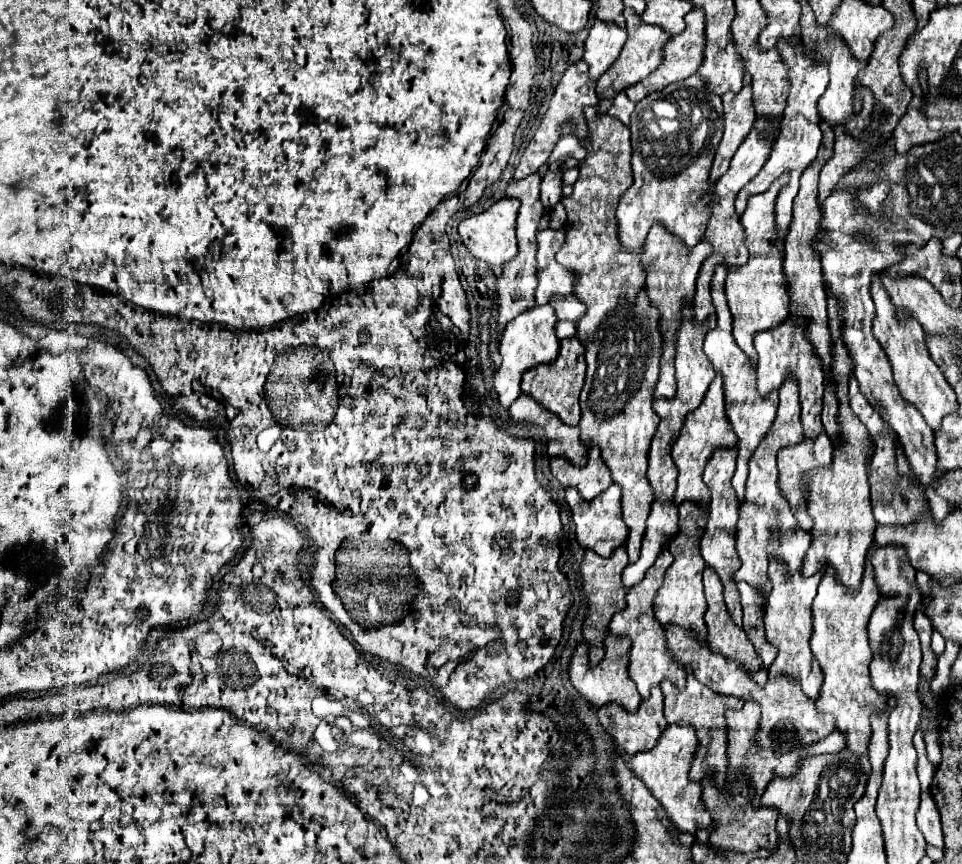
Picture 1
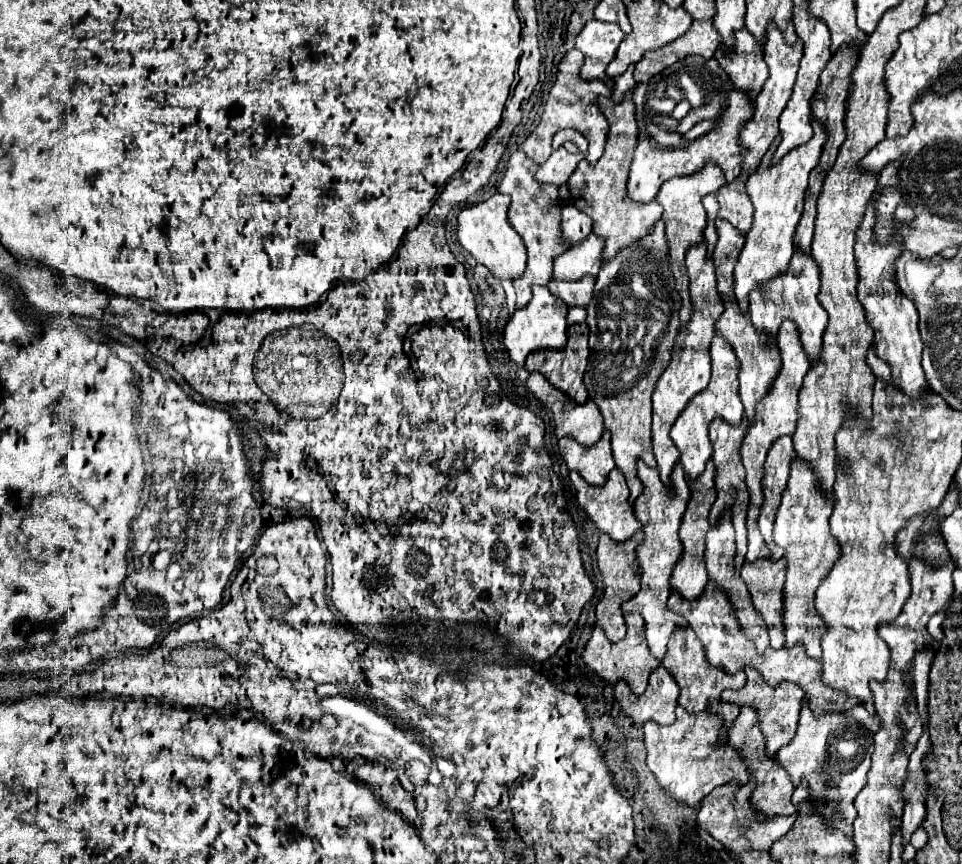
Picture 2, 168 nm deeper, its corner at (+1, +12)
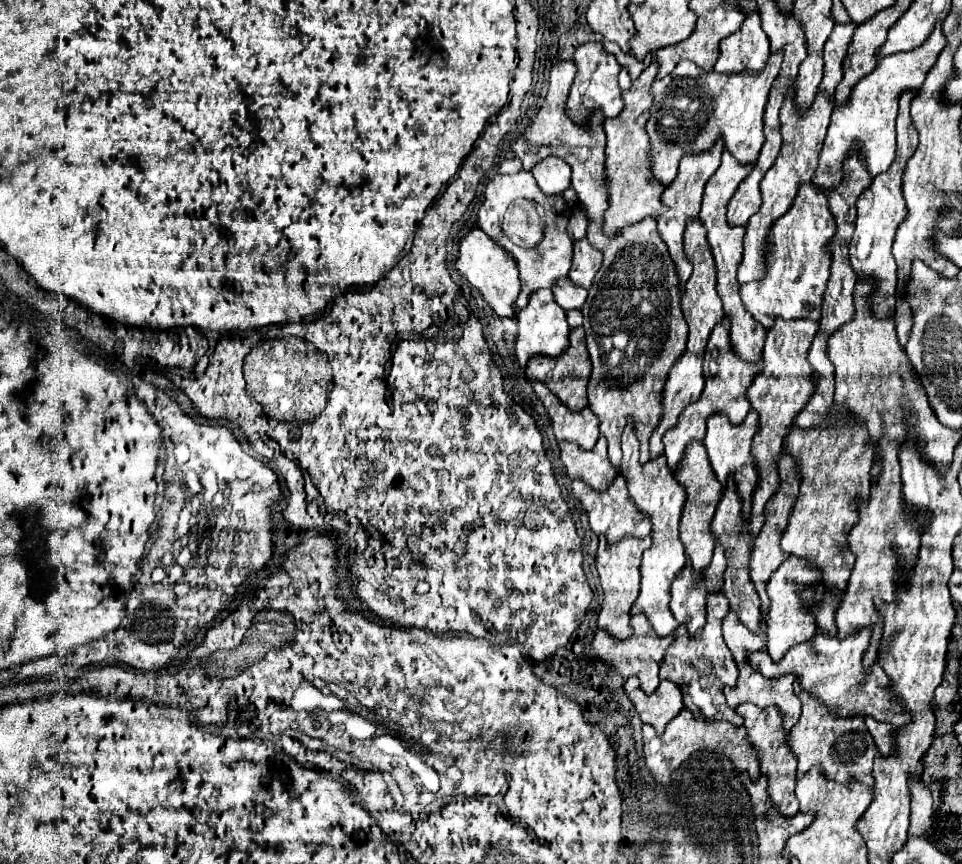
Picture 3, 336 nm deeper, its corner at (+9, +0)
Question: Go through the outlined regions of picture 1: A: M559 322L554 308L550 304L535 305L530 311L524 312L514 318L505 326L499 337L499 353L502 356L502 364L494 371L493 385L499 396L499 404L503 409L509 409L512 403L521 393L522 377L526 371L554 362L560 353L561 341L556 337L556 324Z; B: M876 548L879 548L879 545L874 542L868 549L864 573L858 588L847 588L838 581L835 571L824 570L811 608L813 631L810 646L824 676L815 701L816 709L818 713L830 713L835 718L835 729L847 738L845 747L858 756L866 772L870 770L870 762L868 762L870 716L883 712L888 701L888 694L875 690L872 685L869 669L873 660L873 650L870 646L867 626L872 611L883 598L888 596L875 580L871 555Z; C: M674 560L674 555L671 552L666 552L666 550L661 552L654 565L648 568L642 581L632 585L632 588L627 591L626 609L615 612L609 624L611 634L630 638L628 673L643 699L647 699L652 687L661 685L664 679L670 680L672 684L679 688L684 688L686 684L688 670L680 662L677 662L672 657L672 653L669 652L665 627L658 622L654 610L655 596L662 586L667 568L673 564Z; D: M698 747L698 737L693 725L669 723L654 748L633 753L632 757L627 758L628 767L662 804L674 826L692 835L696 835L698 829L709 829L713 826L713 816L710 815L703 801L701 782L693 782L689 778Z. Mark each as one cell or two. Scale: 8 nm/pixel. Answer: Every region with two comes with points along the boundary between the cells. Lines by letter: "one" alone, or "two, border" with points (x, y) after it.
A: one
B: one
C: one
D: one

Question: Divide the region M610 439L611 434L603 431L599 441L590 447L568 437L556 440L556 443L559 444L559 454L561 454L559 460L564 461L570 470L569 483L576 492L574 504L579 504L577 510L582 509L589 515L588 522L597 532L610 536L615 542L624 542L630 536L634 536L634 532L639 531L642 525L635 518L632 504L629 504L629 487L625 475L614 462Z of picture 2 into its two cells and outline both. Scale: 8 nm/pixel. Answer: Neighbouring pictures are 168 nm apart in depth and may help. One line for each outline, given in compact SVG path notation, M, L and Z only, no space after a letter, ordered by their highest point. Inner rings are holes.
M603 431L599 441L590 447L577 443L573 438L558 439L556 443L559 444L561 454L559 460L567 464L568 470L580 474L587 484L601 486L616 467L610 439L608 431Z
M615 467L609 473L605 484L601 486L587 484L583 477L574 471L570 471L569 478L569 483L572 484L576 492L574 504L579 504L576 507L577 510L582 509L589 515L588 522L593 525L597 532L610 536L615 542L624 542L630 536L634 536L635 531L642 528L641 523L635 518L632 504L629 504L629 487L627 486L625 475L619 468Z

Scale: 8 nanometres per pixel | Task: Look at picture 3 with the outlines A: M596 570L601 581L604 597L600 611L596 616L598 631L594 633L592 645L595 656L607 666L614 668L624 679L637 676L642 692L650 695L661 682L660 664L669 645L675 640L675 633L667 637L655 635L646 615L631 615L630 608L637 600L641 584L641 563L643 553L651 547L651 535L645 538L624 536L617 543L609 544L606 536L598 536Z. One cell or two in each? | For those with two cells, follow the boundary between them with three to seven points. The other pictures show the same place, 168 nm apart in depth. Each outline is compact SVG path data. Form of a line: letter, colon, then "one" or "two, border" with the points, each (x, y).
A: two, border (632, 615), (629, 620), (632, 633), (625, 639), (615, 638), (604, 629), (598, 629)

